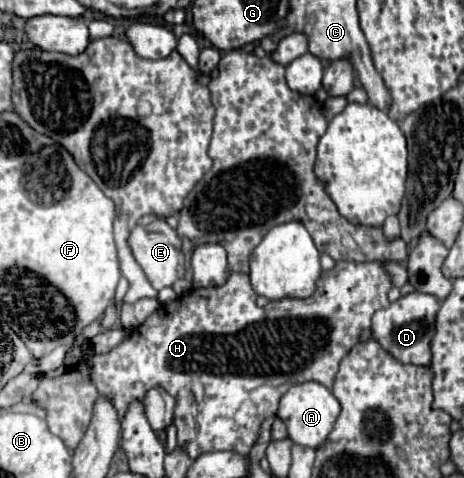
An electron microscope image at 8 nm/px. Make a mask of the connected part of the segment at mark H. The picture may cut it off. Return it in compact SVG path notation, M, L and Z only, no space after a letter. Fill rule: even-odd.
M337 261L335 267L331 271L323 271L321 277L317 279L317 289L311 297L307 299L281 299L281 301L275 301L275 309L259 309L255 299L255 291L251 289L249 285L249 275L247 273L231 273L229 279L223 283L223 285L217 285L217 287L209 287L209 289L193 289L191 293L183 295L183 297L177 297L175 301L159 307L141 327L137 327L135 331L131 331L129 337L125 337L117 347L113 347L109 353L103 353L103 355L91 355L89 357L89 377L91 377L91 383L97 387L99 395L101 397L107 397L113 407L117 409L119 413L119 419L125 417L131 401L141 401L145 399L145 393L149 389L165 389L169 395L173 395L177 399L177 409L175 409L175 427L177 427L177 441L179 445L185 443L185 453L195 459L199 457L201 453L207 453L207 451L233 451L233 453L239 453L239 455L247 455L251 451L251 447L255 445L257 441L257 435L259 435L259 427L261 423L275 415L277 413L277 405L279 405L279 397L293 385L293 383L299 383L299 381L317 381L321 385L327 385L331 387L333 385L333 379L335 379L335 373L337 373L337 367L339 367L339 361L351 351L351 347L359 341L359 335L363 329L367 329L371 325L371 317L375 311L383 309L389 305L387 301L387 293L391 289L391 279L387 277L385 269L383 269L383 263L381 261L367 261L367 263L355 263L355 261ZM195 383L201 383L205 385L205 397L203 399L195 399L195 393L193 393L193 385Z

